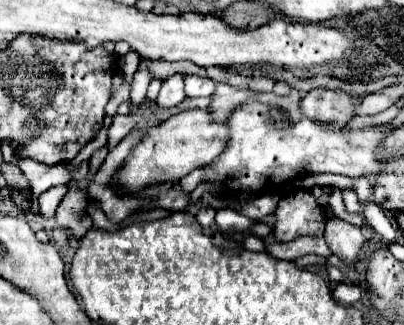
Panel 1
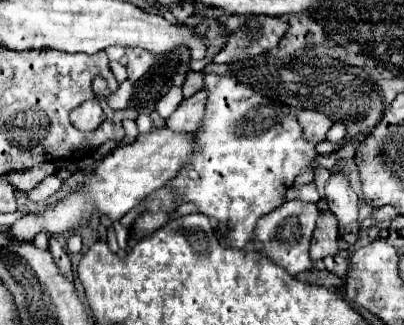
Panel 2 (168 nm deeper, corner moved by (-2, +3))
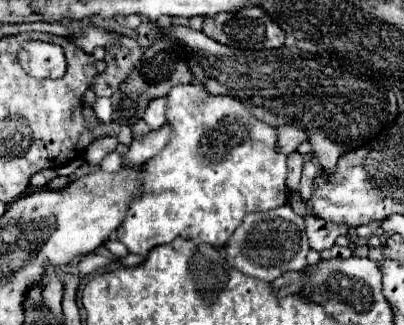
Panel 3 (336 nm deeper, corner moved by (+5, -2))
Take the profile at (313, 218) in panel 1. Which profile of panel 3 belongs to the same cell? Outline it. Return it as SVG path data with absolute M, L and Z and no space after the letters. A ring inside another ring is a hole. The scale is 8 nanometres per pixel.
M289 204L273 208L269 212L247 214L237 232L233 232L233 236L225 244L225 252L229 264L235 270L265 282L273 282L289 270L303 270L307 266L305 256L309 252L303 218L295 214Z

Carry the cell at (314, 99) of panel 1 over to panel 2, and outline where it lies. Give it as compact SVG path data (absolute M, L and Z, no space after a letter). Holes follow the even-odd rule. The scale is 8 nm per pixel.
M298 109L296 115L300 125L304 127L304 135L308 135L308 139L312 139L314 143L324 141L328 129L334 125L328 115L322 115L320 111L314 109Z

